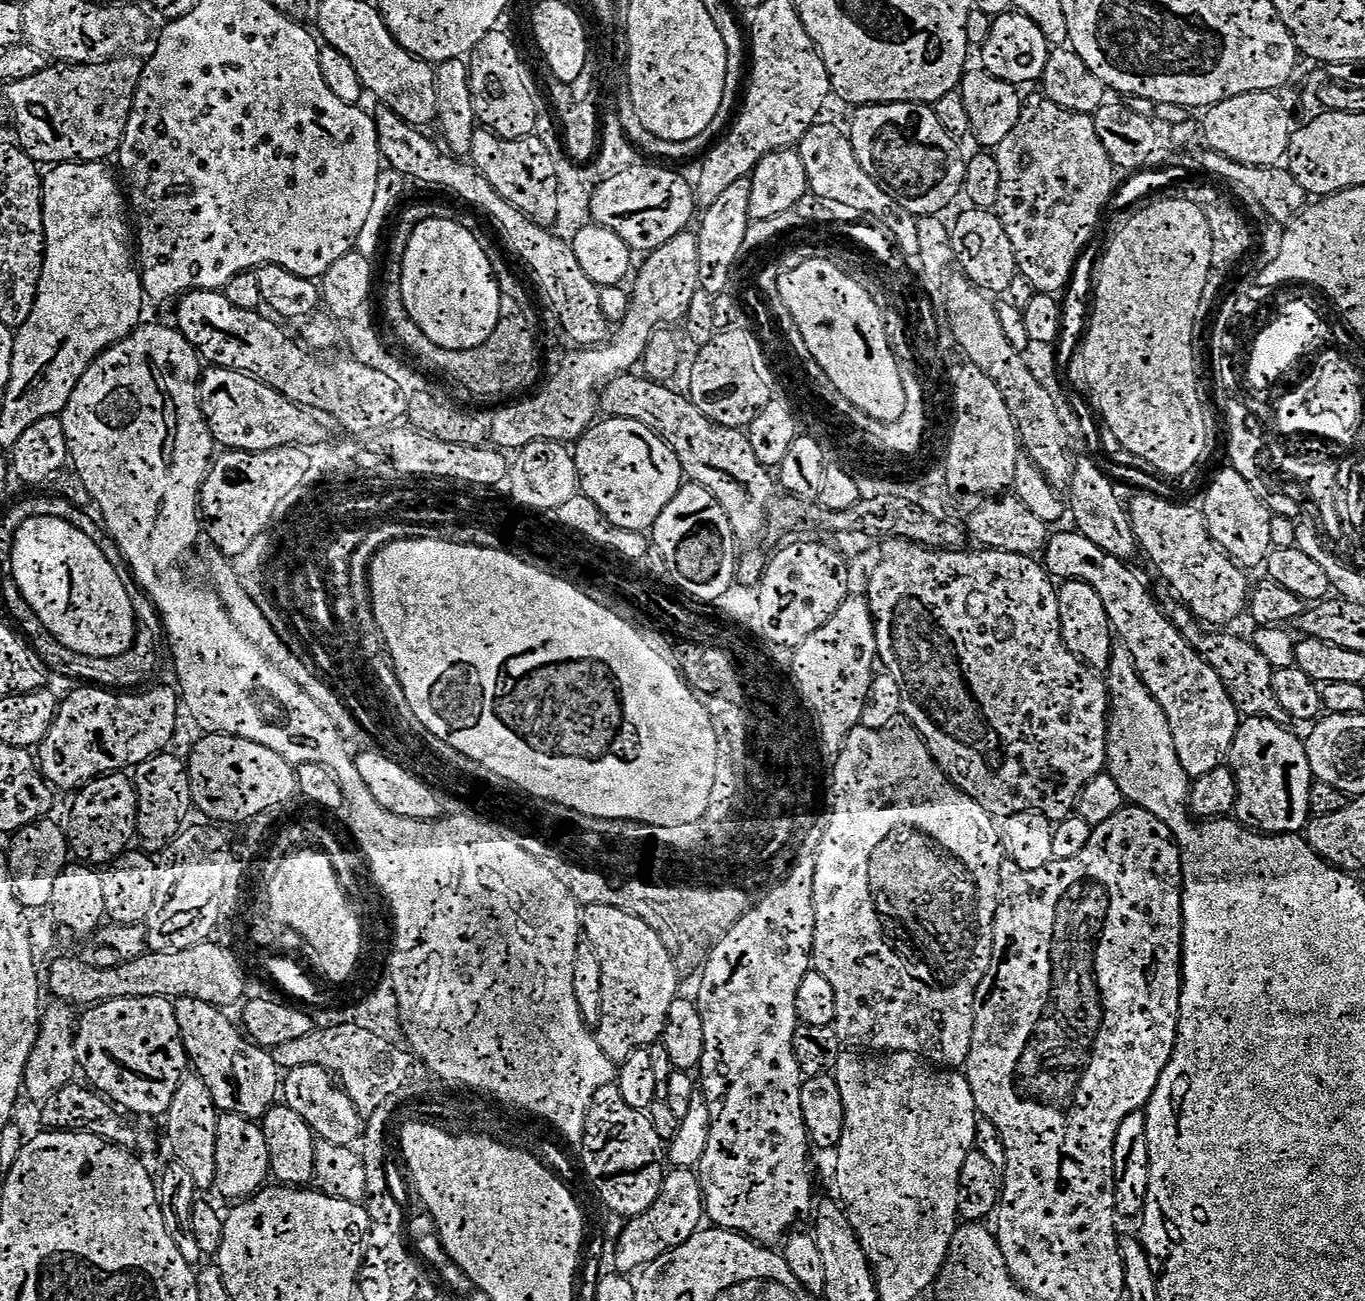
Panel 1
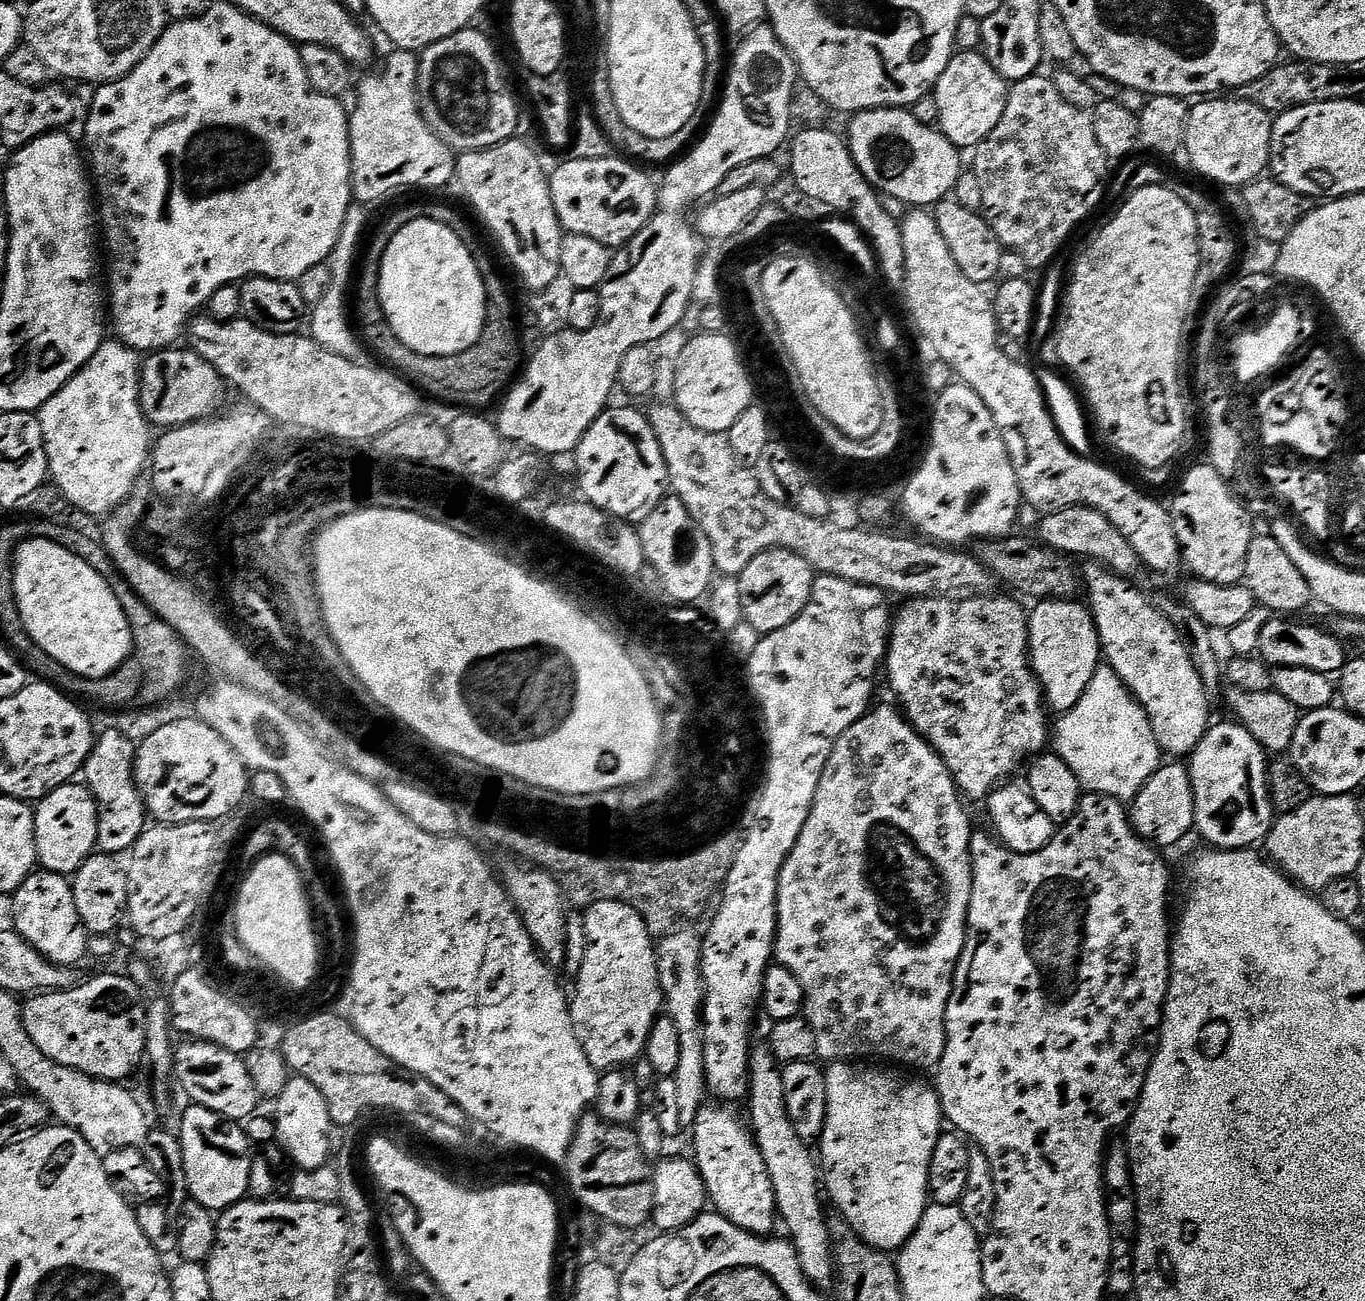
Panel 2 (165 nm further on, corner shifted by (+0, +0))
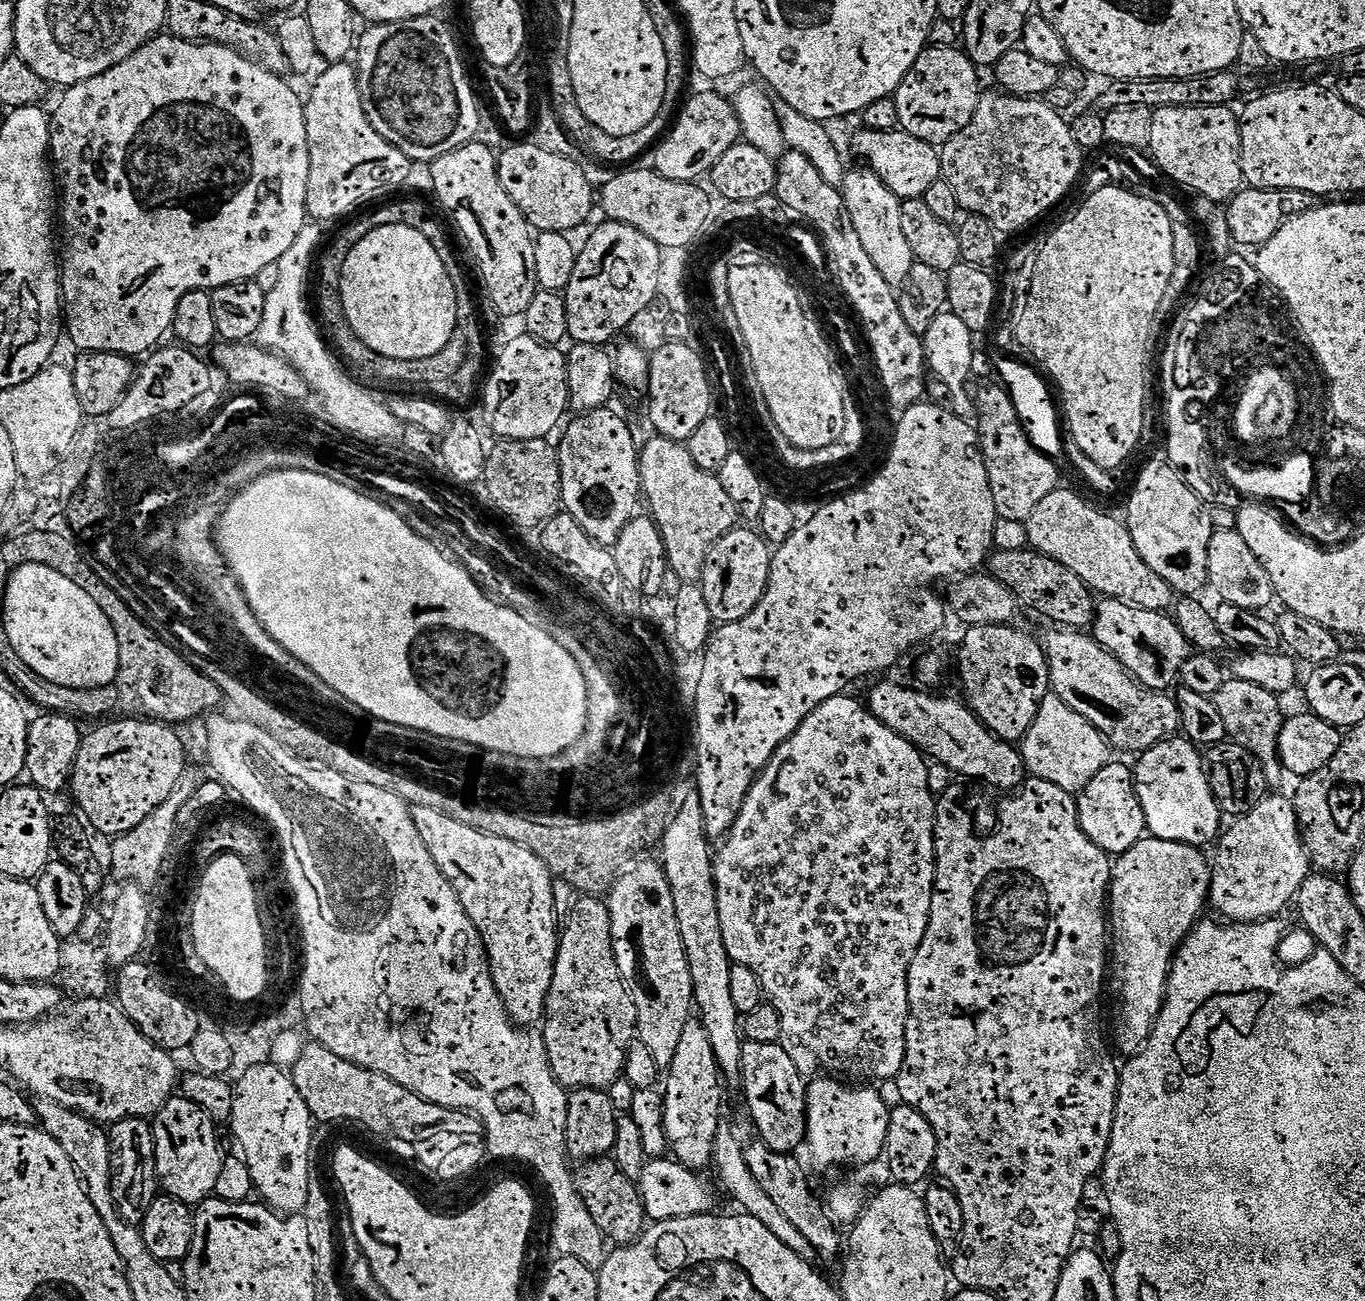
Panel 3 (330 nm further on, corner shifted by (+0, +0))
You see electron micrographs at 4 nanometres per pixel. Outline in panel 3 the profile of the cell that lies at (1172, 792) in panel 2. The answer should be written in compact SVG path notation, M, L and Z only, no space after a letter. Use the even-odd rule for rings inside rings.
M1114 760L1105 764L1098 776L1086 784L1079 793L1082 827L1088 838L1111 856L1129 852L1148 834L1148 822L1135 790L1135 779L1131 767L1116 764Z

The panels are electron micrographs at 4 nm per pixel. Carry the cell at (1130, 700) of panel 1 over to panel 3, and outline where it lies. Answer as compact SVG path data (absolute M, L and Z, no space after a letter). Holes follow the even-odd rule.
M1065 706L1039 709L1033 726L1024 735L1022 755L1027 771L1048 783L1080 790L1100 774L1110 760L1110 744L1090 721Z

